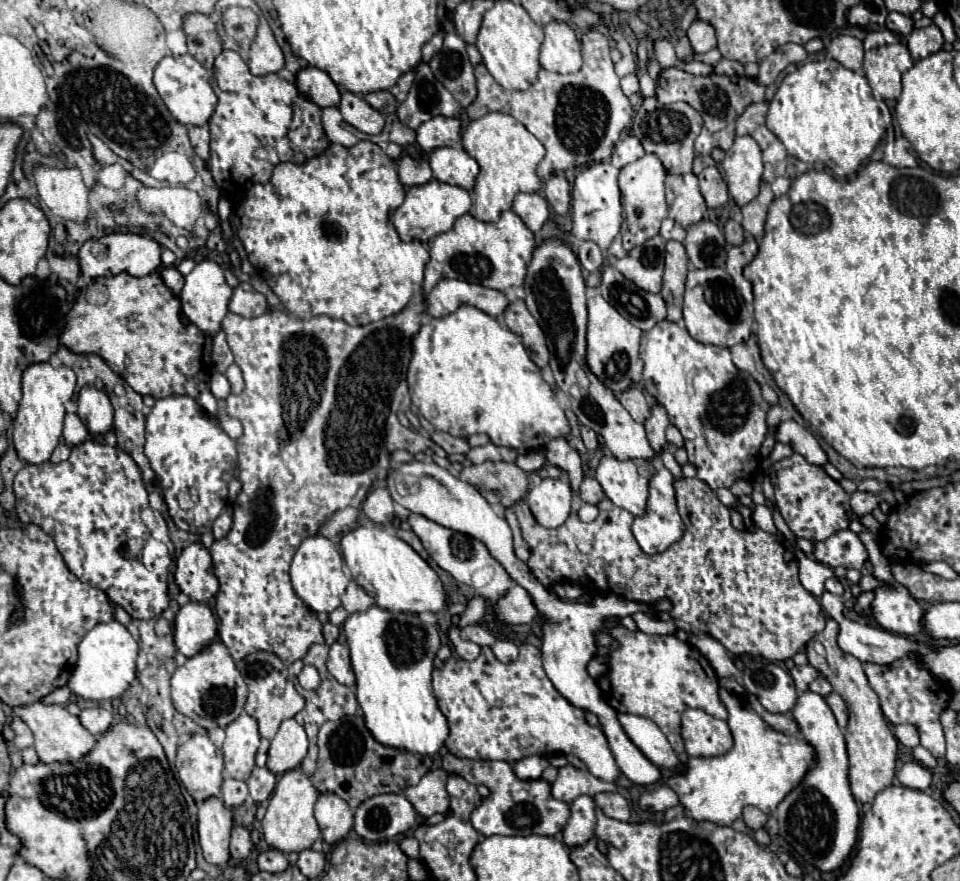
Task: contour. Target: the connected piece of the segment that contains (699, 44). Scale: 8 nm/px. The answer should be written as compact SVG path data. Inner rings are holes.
M694 20L686 34L688 34L688 40L690 40L694 52L698 52L698 54L704 54L704 52L716 48L716 30L712 24L708 24L704 20Z

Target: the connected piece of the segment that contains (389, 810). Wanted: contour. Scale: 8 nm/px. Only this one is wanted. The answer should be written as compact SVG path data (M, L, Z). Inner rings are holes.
M380 794L362 802L354 814L354 830L360 838L382 842L408 832L416 824L416 812L404 794Z

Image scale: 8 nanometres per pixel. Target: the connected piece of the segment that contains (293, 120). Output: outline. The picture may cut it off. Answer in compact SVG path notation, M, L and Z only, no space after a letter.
M224 50L214 62L210 82L218 96L218 106L208 120L208 126L210 132L218 132L218 140L210 140L208 168L220 188L226 186L226 180L236 184L246 180L266 182L276 164L302 164L330 146L320 122L322 108L301 96L294 84L280 78L274 83L270 78L254 76L234 50Z

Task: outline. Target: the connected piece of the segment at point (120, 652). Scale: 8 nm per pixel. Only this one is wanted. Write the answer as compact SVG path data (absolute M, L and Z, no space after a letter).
M110 620L106 624L98 624L88 630L78 644L78 662L68 680L68 688L76 696L94 702L120 698L136 678L136 656L138 644L120 622Z

